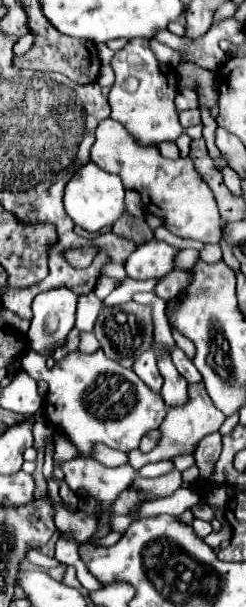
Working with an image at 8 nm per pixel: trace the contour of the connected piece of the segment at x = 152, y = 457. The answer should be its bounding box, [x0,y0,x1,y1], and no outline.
[128,382,224,468]

